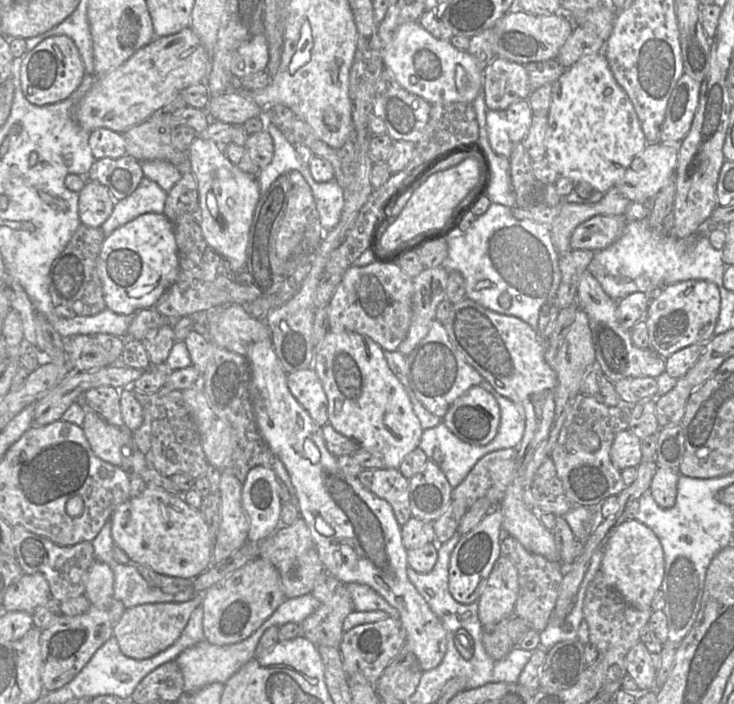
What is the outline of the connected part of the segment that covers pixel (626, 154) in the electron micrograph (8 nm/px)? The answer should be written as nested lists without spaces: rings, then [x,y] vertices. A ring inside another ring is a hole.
[[[603,52],[580,58],[552,85],[552,99],[548,112],[546,158],[559,175],[574,183],[585,182],[603,194],[624,176],[632,161],[644,150],[647,139],[627,93],[617,83]]]

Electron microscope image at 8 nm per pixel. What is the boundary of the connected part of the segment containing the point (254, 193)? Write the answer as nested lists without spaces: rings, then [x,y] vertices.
[[[197,137],[187,154],[190,170],[198,184],[203,236],[215,251],[229,260],[233,271],[239,274],[246,263],[250,227],[261,191],[257,175],[241,171],[228,159],[222,147],[211,140]]]

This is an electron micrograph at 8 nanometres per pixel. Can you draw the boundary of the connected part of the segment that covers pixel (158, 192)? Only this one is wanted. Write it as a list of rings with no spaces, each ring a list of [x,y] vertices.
[[[146,178],[141,180],[136,190],[128,197],[115,201],[110,217],[102,225],[105,236],[119,227],[146,213],[163,213],[167,192],[156,182]]]

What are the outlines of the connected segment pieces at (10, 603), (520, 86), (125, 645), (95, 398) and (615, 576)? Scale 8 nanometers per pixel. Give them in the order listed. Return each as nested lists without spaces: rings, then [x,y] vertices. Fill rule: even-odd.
[[[41,573],[21,574],[6,590],[3,611],[23,611],[31,614],[36,607],[44,605],[50,598],[49,585]]]
[[[495,57],[484,69],[484,93],[485,103],[490,110],[506,111],[509,106],[520,100],[527,100],[533,91],[527,70],[523,64],[509,61],[501,57]]]
[[[203,594],[183,603],[152,603],[125,609],[118,623],[113,626],[121,653],[133,660],[151,658],[169,648],[179,638],[197,607],[201,606]]]
[[[100,386],[87,390],[83,399],[88,407],[97,412],[109,424],[125,427],[120,408],[120,389]]]
[[[634,519],[625,520],[610,537],[604,551],[600,570],[604,574],[607,585],[618,592],[629,605],[638,610],[649,610],[655,594],[661,588],[664,567],[664,553],[659,538],[649,527]]]

